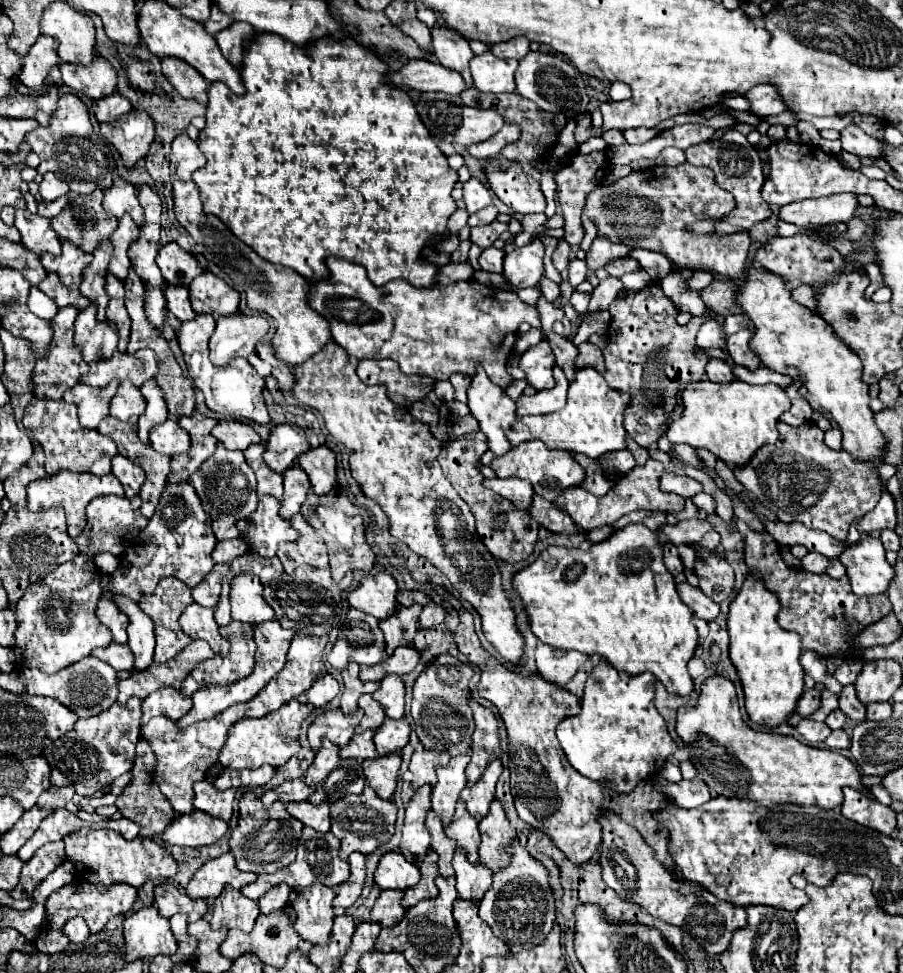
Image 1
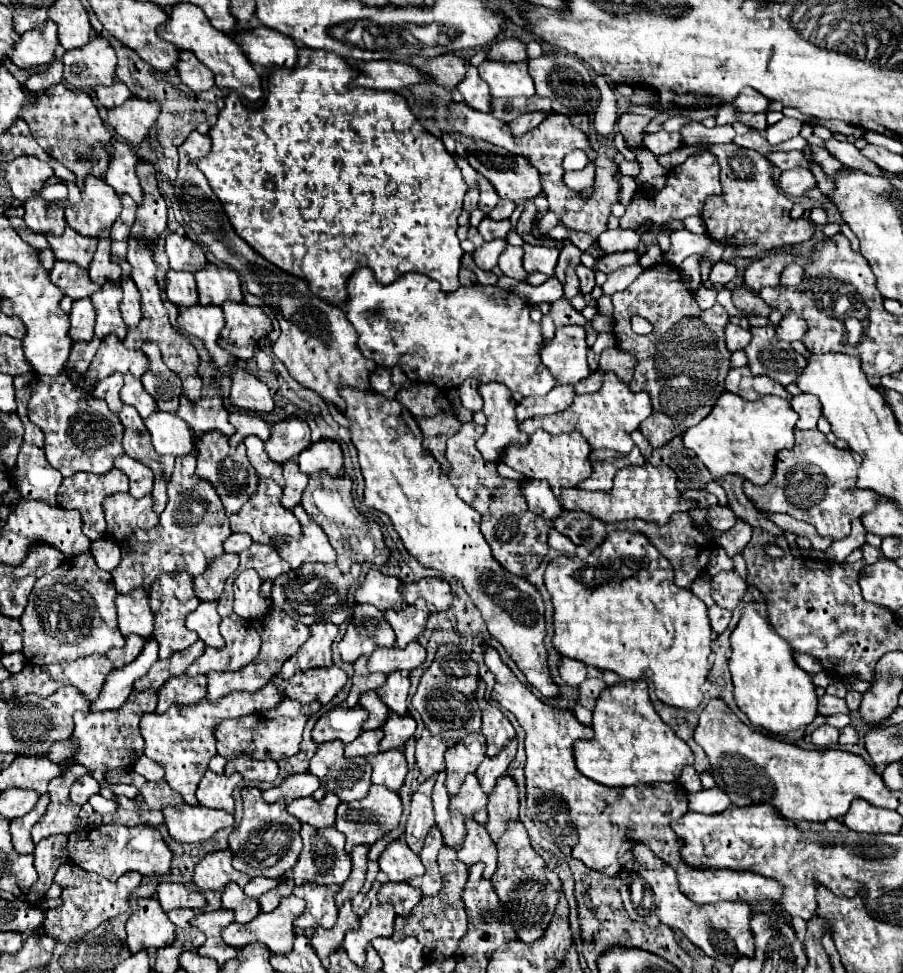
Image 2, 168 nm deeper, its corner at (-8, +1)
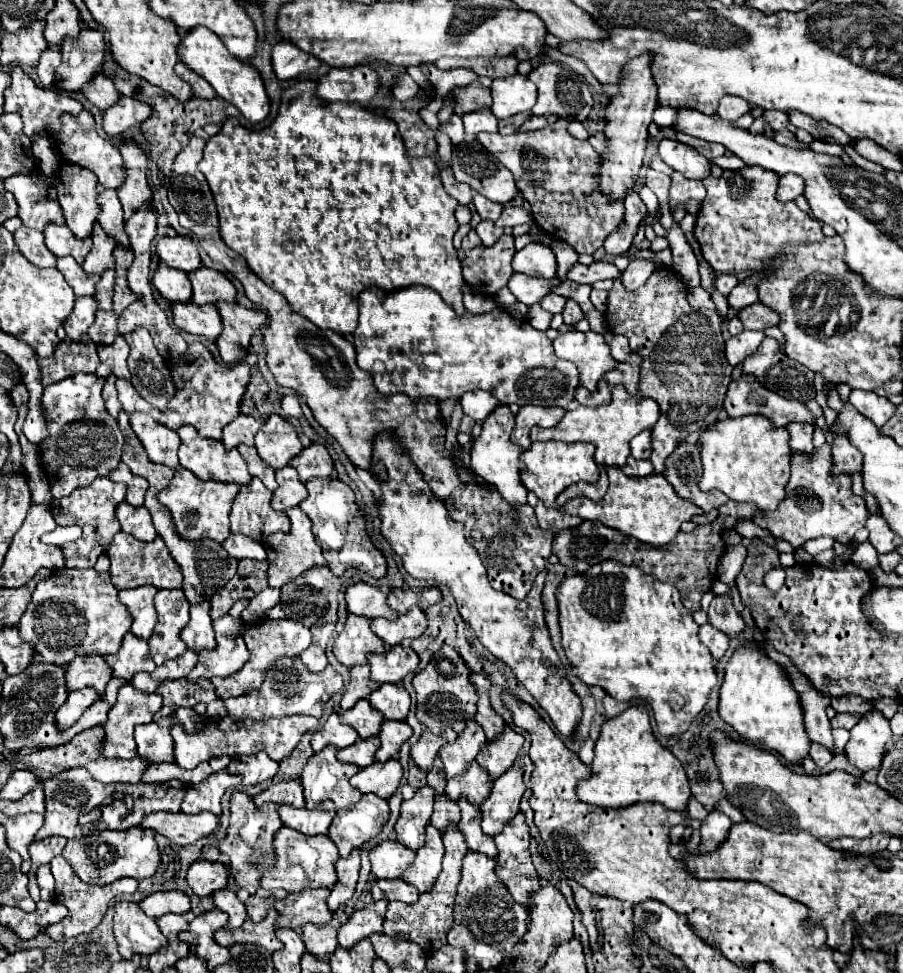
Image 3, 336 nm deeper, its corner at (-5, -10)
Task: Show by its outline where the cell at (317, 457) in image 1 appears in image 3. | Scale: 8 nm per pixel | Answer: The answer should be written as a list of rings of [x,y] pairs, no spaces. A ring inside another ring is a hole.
[[[312,444],[312,446],[304,448],[296,458],[292,458],[290,466],[298,470],[302,482],[306,482],[314,476],[318,476],[318,478],[334,476],[334,462],[322,444]]]

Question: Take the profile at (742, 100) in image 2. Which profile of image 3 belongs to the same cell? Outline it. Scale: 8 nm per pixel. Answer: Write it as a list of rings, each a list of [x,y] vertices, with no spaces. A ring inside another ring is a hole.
[[[724,96],[724,98],[720,100],[718,114],[720,114],[720,118],[724,118],[724,120],[734,122],[734,120],[738,120],[740,116],[744,116],[746,112],[750,112],[750,104],[748,104],[746,100],[738,98],[738,96]]]

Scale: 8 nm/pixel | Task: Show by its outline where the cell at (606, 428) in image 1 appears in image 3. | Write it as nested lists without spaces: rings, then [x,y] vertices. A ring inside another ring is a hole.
[[[614,386],[612,388],[612,402],[598,408],[586,408],[578,406],[574,410],[568,410],[564,418],[554,428],[532,428],[530,440],[562,440],[562,442],[590,442],[596,446],[596,462],[608,464],[608,466],[624,466],[626,458],[630,456],[630,440],[640,434],[642,430],[648,430],[656,424],[660,416],[660,408],[652,398],[630,398],[626,388]]]

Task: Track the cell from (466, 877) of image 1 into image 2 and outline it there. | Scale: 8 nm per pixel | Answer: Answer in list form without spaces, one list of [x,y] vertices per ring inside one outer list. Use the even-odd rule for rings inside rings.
[[[465,819],[465,841],[457,853],[461,861],[469,867],[477,861],[485,863],[485,877],[491,877],[493,871],[497,869],[497,847],[495,841],[489,837],[487,829],[479,825],[473,819]]]

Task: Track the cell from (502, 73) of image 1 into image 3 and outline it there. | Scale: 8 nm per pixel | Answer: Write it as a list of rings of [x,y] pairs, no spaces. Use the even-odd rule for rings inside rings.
[[[522,74],[492,80],[490,92],[492,114],[496,118],[508,118],[518,112],[526,112],[536,104],[536,88],[528,76]]]

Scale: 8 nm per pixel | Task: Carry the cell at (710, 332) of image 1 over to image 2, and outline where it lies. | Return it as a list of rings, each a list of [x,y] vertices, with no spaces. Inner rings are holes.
[[[727,325],[725,327],[725,341],[727,341],[727,349],[729,351],[739,351],[739,349],[745,349],[751,341],[751,331],[749,329],[743,329],[743,327],[737,327],[737,325]]]

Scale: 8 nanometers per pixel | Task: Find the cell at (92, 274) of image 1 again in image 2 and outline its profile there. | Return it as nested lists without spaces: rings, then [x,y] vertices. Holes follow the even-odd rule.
[[[101,229],[97,235],[99,245],[95,251],[95,257],[89,265],[89,277],[91,281],[117,281],[121,279],[121,269],[119,265],[111,259],[111,239],[109,239],[109,229]]]

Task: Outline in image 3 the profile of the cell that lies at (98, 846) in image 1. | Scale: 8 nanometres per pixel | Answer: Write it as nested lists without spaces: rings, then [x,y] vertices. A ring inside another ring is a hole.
[[[140,826],[128,828],[124,832],[106,830],[98,836],[68,840],[66,848],[62,850],[62,856],[66,856],[66,860],[72,864],[74,872],[80,876],[80,880],[90,886],[110,884],[110,882],[114,882],[118,878],[126,878],[126,876],[144,880],[144,878],[154,876],[160,866],[160,850],[154,840],[154,830],[146,830]]]

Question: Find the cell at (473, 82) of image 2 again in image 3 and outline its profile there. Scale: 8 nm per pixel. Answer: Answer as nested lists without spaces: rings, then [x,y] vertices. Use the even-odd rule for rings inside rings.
[[[480,108],[476,112],[468,112],[462,116],[464,130],[468,134],[478,134],[478,132],[496,132],[498,120],[490,112],[490,108]]]

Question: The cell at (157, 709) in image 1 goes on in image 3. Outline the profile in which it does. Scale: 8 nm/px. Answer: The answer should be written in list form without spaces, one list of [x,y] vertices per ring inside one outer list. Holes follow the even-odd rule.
[[[186,678],[180,680],[166,680],[160,688],[158,694],[162,696],[162,710],[158,712],[158,716],[170,716],[172,712],[176,712],[182,706],[196,706],[200,702],[210,702],[216,698],[214,694],[214,686],[210,680],[202,678],[196,682],[188,682]]]

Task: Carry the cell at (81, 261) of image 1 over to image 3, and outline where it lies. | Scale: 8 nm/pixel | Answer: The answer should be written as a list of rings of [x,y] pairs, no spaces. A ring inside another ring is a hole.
[[[48,224],[44,230],[44,242],[54,256],[72,256],[78,264],[84,262],[86,254],[92,248],[92,240],[78,240],[66,226]]]

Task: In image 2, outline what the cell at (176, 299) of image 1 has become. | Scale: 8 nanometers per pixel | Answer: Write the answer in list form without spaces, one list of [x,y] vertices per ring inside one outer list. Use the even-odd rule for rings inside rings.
[[[169,271],[165,275],[165,293],[171,303],[175,303],[179,309],[197,305],[197,283],[193,273],[183,271]]]

